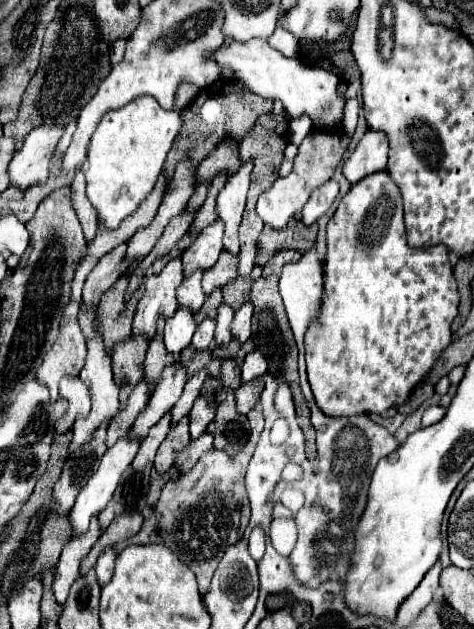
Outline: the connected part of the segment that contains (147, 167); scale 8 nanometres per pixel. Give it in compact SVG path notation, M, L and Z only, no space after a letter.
M140 97L120 109L108 111L98 123L88 145L84 175L88 181L88 199L108 227L118 227L154 189L170 145L180 129L180 115L180 111L160 109L152 97Z

